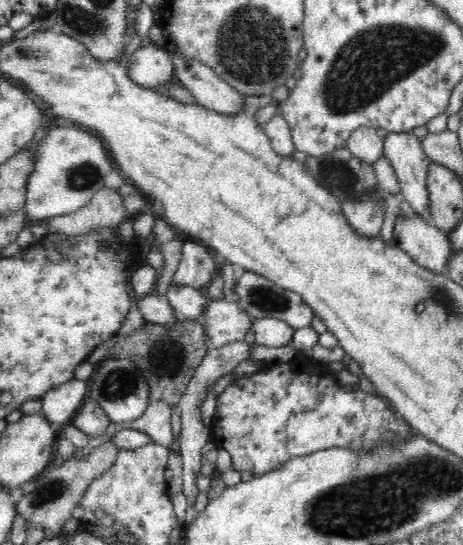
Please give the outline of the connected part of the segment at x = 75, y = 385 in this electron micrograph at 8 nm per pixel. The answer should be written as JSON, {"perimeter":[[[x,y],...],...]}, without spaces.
{"perimeter":[[[73,378],[49,390],[41,398],[43,416],[55,427],[69,422],[79,412],[87,388],[89,378],[84,380]]]}

